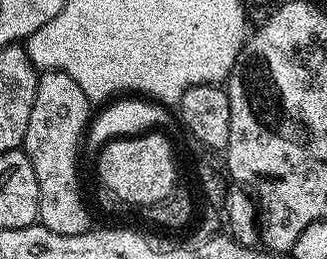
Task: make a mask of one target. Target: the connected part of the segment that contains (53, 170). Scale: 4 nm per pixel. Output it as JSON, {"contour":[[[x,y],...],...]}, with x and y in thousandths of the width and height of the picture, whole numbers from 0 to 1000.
{"contour":[[[135,270],[119,290],[113,371],[101,371],[101,432],[89,432],[89,494],[67,575],[101,633],[119,730],[116,853],[187,911],[235,911],[281,884],[278,826],[254,784],[242,722],[242,560],[260,548],[284,456],[284,398],[223,297],[193,270]]]}

